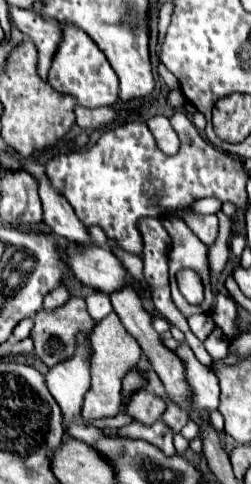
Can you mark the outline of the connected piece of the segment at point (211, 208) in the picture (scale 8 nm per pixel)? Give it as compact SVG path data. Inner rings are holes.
M202 198L198 202L194 202L194 212L200 214L216 214L220 210L222 202L218 198Z

